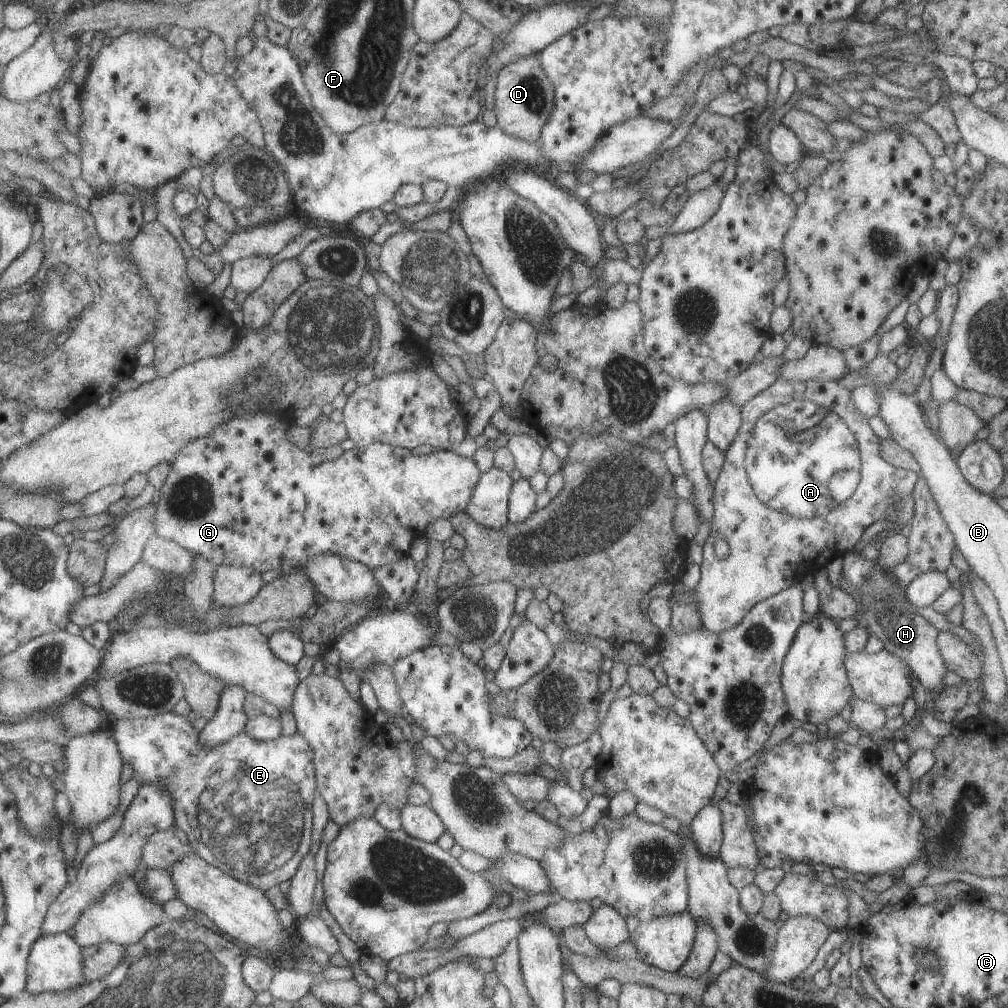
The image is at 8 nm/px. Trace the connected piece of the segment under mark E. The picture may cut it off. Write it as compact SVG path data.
M173 711L147 718L110 718L109 728L121 760L133 768L133 777L140 784L161 784L171 796L174 824L185 833L190 852L225 875L263 893L291 880L299 862L310 851L312 799L317 793L313 752L299 732L259 742L242 731L221 745L203 748L197 742L198 731L185 716Z

